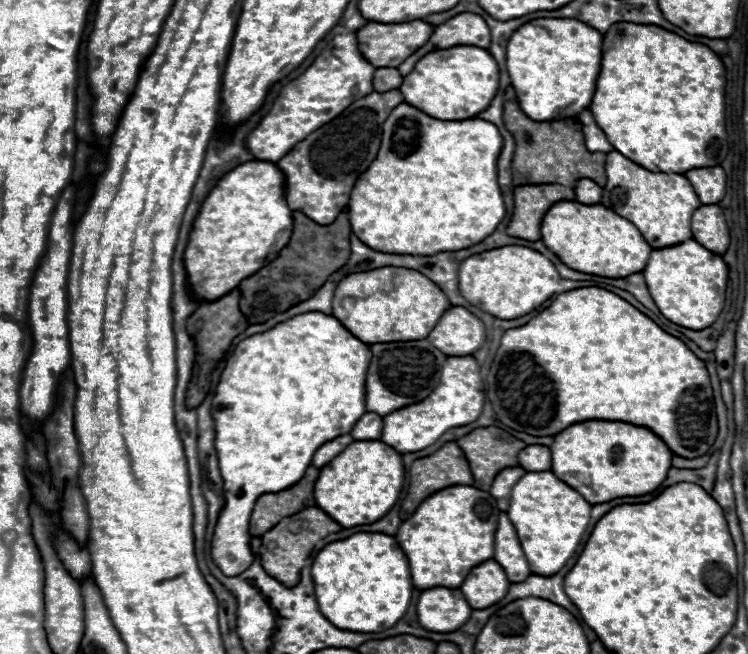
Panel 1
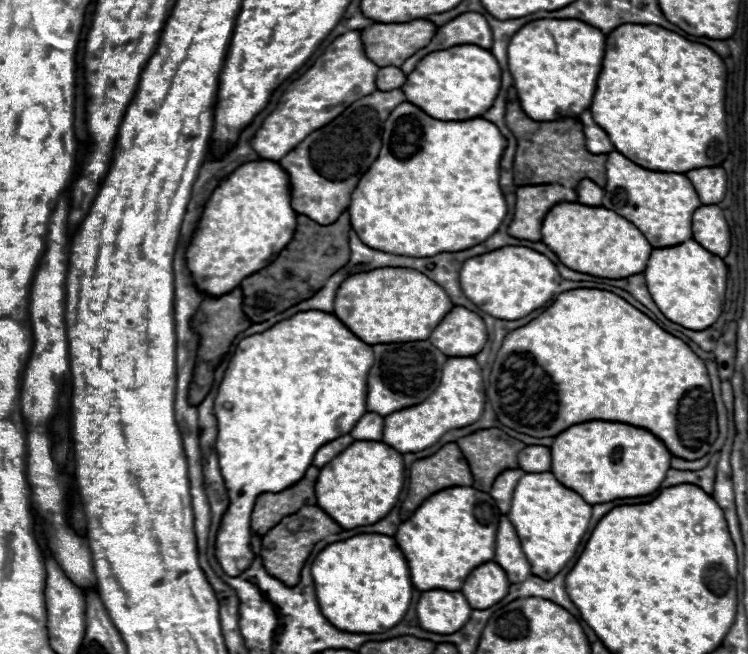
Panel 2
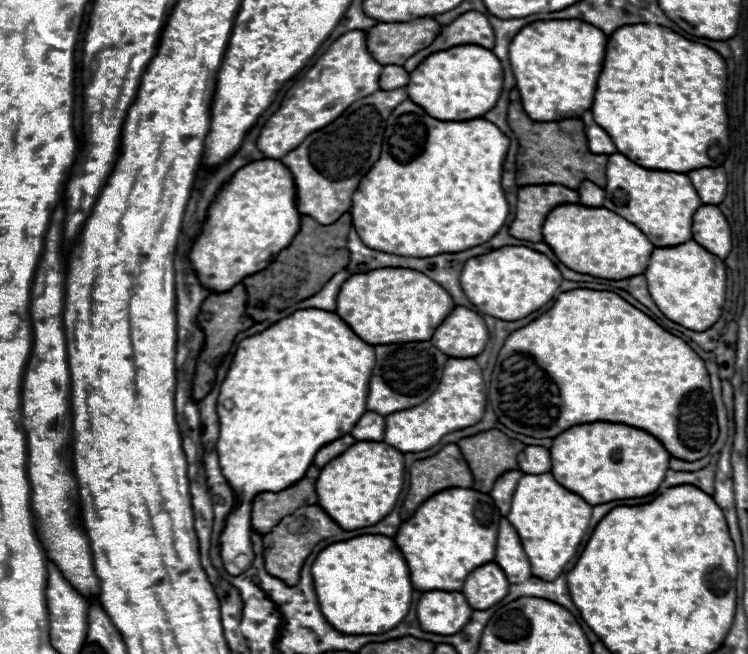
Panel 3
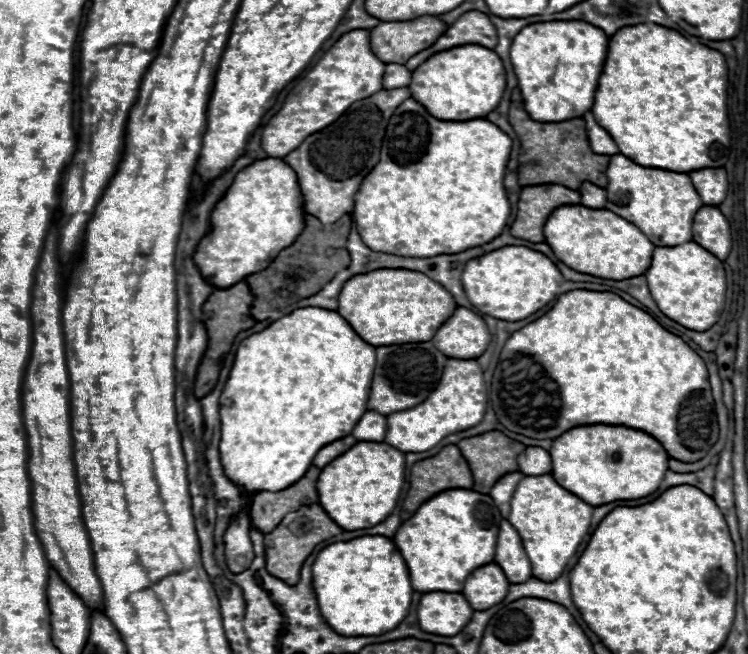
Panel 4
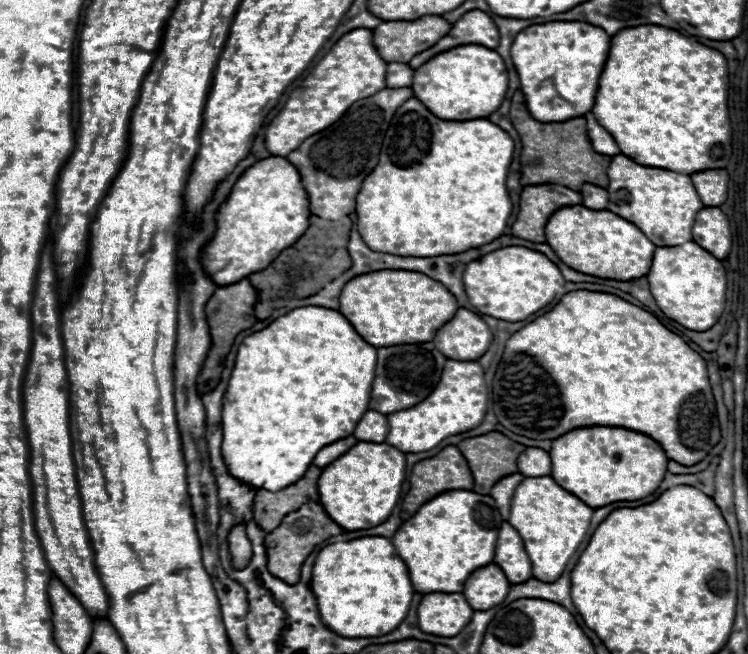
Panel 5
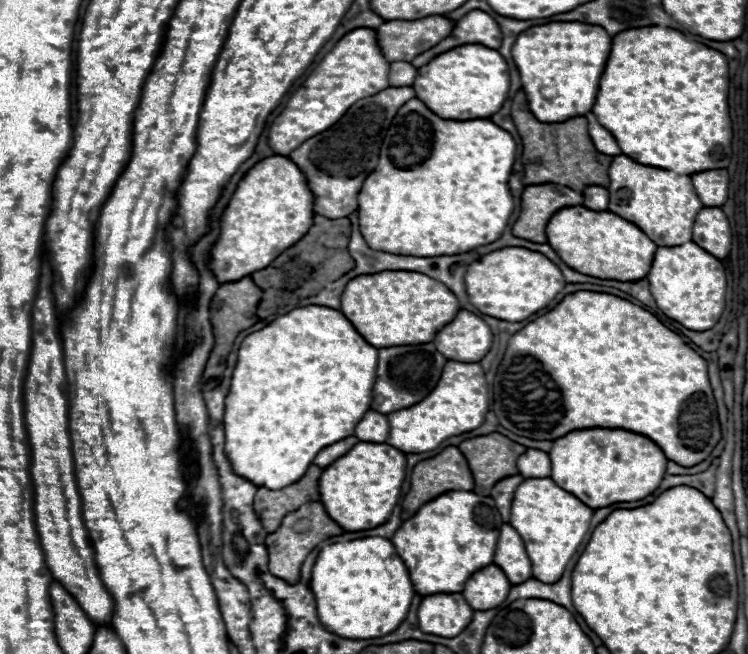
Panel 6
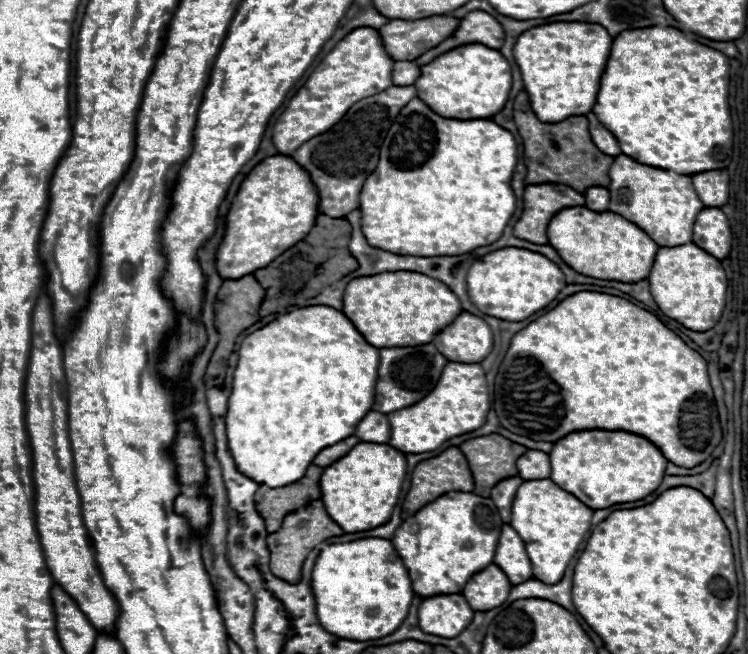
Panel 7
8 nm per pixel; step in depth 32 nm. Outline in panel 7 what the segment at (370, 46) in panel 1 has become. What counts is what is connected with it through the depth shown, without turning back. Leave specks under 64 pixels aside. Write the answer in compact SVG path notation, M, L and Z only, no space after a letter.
M436 16L436 18L422 18L420 22L392 20L378 32L382 36L388 54L394 60L416 60L420 54L452 36L452 32L458 26L460 20L454 16Z

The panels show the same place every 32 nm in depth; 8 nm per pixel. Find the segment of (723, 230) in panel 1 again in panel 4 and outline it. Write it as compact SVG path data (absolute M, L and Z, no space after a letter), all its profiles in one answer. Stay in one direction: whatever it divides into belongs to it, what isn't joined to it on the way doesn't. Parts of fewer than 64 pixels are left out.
M702 206L692 224L692 240L716 258L724 260L730 252L730 224L716 206Z

